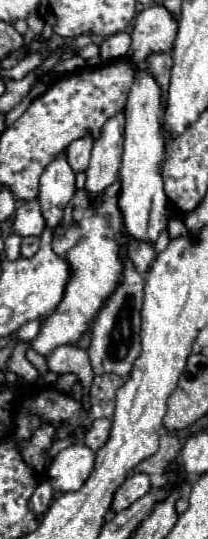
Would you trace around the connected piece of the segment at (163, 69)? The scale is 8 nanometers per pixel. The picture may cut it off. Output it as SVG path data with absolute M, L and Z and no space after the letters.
M154 54L148 60L150 64L150 74L158 80L158 84L162 86L162 106L166 104L166 88L170 82L170 68L172 68L172 56L170 54Z

